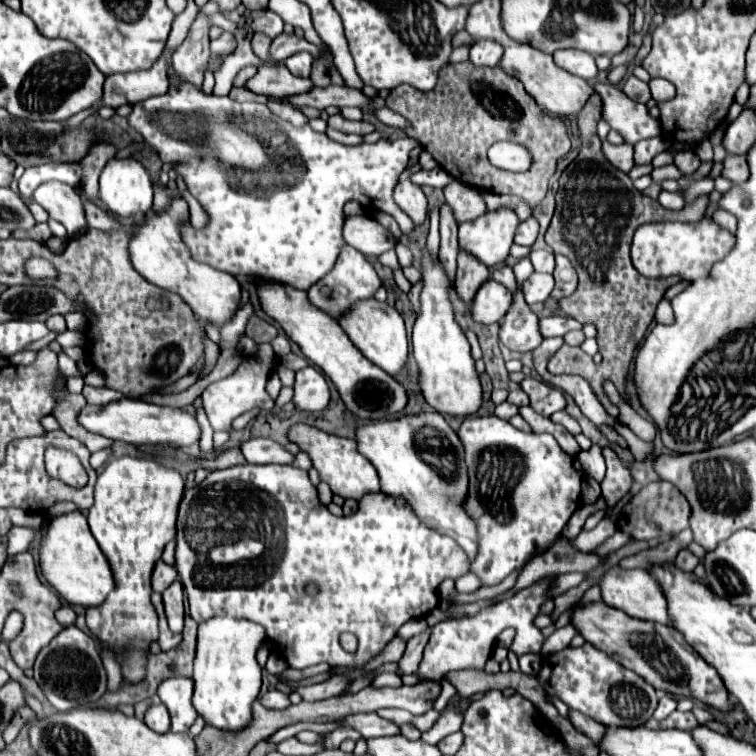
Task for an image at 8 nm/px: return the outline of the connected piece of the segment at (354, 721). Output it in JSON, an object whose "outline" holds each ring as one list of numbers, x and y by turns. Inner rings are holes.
{"outline":[[354,714,354,716,346,716,340,720,340,726,348,726,354,728,362,734,362,738,376,738,376,736,392,736,392,734,400,734,400,728,384,718,380,718,378,714]]}

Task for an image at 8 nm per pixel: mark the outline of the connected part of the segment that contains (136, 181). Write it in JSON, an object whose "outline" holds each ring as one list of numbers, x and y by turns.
{"outline":[[132,158,110,160,100,174,100,200,118,218,144,218,152,208,152,182,146,168]]}

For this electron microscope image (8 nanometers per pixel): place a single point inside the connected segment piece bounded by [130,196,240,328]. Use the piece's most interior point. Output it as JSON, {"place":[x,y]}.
{"place":[158,252]}

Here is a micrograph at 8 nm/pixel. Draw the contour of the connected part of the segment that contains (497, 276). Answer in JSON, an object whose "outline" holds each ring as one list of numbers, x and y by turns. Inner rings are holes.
{"outline":[[510,266,496,268,496,270,492,272,492,280,500,282,500,284,504,284,504,286,508,286,508,288,512,290,512,303,514,303,514,296,516,294,516,278,514,278,514,274,512,274,512,268,510,268]]}

